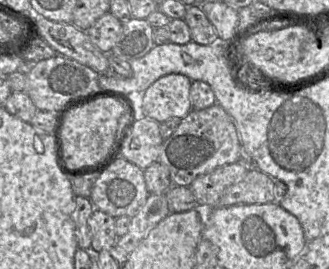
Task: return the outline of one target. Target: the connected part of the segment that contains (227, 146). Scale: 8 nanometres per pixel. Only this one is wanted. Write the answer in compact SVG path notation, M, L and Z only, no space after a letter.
M217 103L203 110L192 109L161 146L158 161L170 171L171 186L187 186L199 176L243 160L244 152L234 119Z

